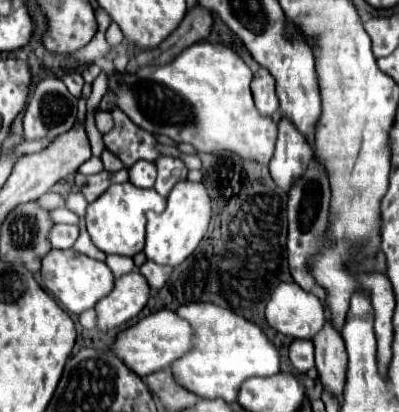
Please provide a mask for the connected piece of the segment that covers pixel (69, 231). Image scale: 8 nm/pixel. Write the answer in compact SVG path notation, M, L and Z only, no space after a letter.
M56 224L50 232L50 242L54 248L72 248L76 238L80 236L78 226L68 226L68 224Z

